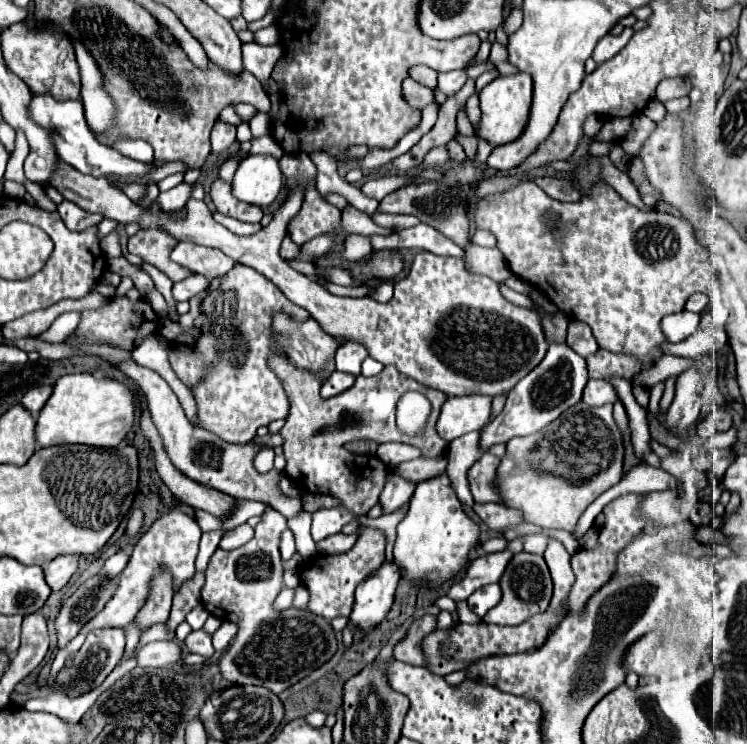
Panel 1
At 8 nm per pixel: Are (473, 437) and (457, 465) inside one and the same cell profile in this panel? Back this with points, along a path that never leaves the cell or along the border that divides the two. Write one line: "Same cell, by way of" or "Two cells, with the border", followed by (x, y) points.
Same cell, by way of (466, 451)

